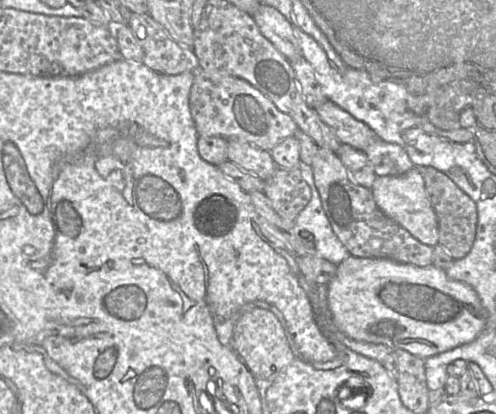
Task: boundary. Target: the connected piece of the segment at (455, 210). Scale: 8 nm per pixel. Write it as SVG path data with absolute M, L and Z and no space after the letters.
M417 167L424 177L425 188L438 219L439 240L454 259L465 257L472 249L476 237L478 212L476 203L445 173L431 167Z

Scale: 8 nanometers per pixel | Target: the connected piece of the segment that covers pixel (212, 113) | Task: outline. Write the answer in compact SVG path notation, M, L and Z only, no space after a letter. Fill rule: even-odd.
M221 70L195 71L189 105L199 135L238 139L264 151L271 151L283 139L293 136L298 127L249 82Z

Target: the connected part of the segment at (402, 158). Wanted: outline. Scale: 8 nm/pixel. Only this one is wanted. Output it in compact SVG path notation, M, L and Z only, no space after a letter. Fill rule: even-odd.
M378 140L363 151L373 165L376 176L395 176L414 167L408 153L400 145Z

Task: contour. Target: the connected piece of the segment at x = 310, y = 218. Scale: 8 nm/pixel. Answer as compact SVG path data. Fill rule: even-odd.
M300 164L299 170L311 189L311 200L296 217L289 234L308 234L315 249L315 256L338 265L351 254L334 233L325 214L315 186L312 167Z

